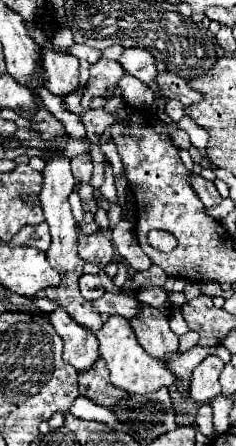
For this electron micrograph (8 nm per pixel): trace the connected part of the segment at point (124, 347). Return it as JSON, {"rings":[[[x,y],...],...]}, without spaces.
{"rings":[[[109,317],[107,323],[97,331],[97,339],[99,339],[99,353],[101,357],[107,361],[107,369],[111,373],[111,383],[119,389],[123,389],[125,393],[133,393],[133,395],[147,395],[147,393],[155,393],[161,387],[171,387],[175,383],[175,375],[173,371],[159,361],[157,357],[151,357],[135,339],[135,333],[129,325],[127,319],[123,317]]]}

